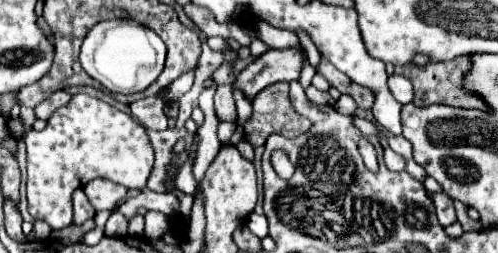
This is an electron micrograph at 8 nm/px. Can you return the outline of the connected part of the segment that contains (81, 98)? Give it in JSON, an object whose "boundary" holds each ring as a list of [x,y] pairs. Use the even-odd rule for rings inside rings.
{"boundary":[[[85,93],[73,95],[73,99],[57,109],[45,129],[36,131],[32,129],[25,135],[27,152],[27,184],[26,192],[29,199],[29,213],[33,219],[41,219],[51,225],[51,229],[65,229],[71,225],[73,217],[73,203],[71,195],[75,189],[87,185],[89,181],[101,177],[109,179],[113,183],[119,183],[127,189],[145,189],[145,183],[149,179],[151,167],[153,167],[153,147],[149,141],[147,131],[133,121],[123,111],[91,97]]]}

